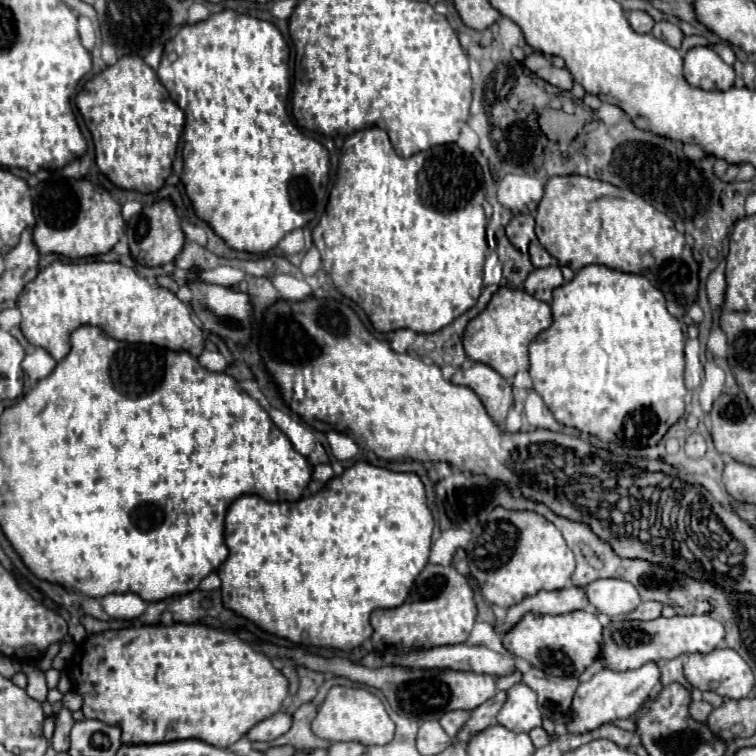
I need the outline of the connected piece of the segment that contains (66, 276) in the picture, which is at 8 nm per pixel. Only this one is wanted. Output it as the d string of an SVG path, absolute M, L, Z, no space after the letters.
M60 260L50 263L42 269L36 279L32 279L22 295L18 297L18 309L22 313L22 333L24 337L36 345L46 349L56 361L64 359L70 351L70 335L74 329L82 325L96 325L106 335L118 341L128 343L150 343L158 347L168 347L172 351L188 351L198 357L204 351L204 333L198 325L194 325L190 309L170 291L158 285L150 285L146 279L138 277L138 273L120 262L81 261L62 263Z

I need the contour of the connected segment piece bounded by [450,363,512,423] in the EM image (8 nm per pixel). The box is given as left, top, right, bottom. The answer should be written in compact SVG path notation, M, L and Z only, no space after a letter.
M474 363L470 369L460 367L450 381L454 385L470 387L496 423L506 421L506 413L512 405L512 387L492 367L484 363Z

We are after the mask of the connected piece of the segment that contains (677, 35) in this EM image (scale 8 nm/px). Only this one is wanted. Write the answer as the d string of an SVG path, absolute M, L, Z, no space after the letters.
M658 21L654 25L654 29L652 29L652 35L656 35L656 39L662 39L670 47L676 47L676 49L680 47L680 41L684 37L684 33L680 31L680 27L674 25L674 23L668 23L668 21Z

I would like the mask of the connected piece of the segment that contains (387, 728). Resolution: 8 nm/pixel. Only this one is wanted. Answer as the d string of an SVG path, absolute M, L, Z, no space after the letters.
M332 687L322 703L322 707L318 709L316 719L312 721L312 731L322 737L328 739L332 743L336 741L356 741L362 745L384 745L390 743L394 737L394 723L388 717L382 701L366 691L366 689L354 689L354 687Z

